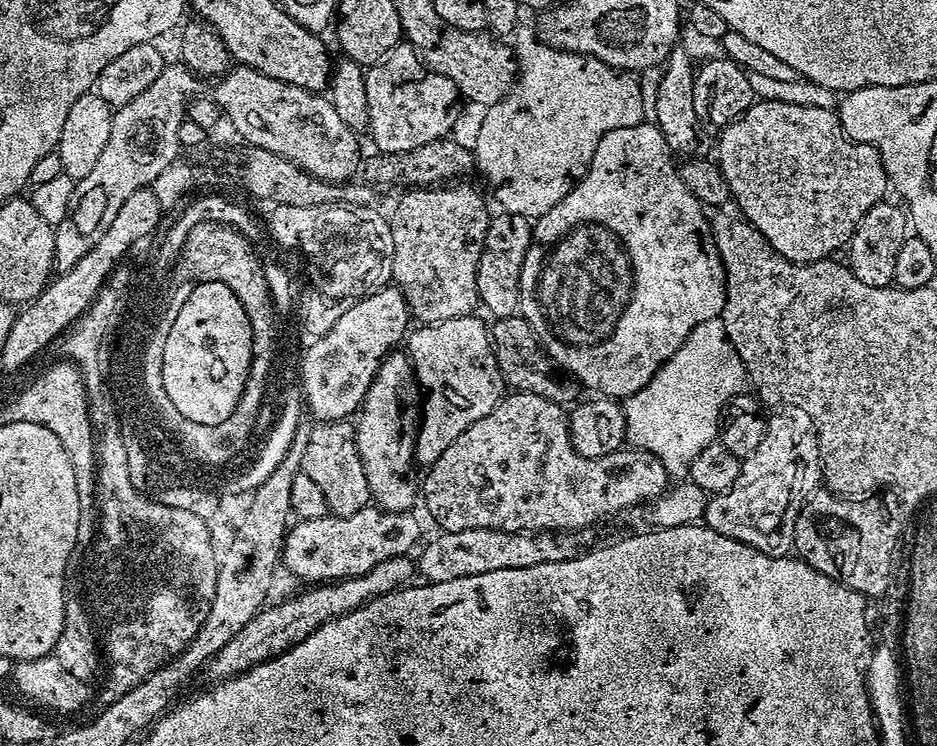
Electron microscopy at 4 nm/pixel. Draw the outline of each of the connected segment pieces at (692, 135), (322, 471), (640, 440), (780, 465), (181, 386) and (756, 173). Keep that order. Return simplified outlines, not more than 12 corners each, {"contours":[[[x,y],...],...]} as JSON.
{"contours":[[[672,51],[656,82],[656,120],[680,158],[705,157],[709,133],[694,106],[695,65]],[[349,421],[315,425],[300,469],[331,515],[371,503]],[[707,320],[622,400],[626,440],[687,477],[746,384]],[[769,415],[703,523],[767,556],[793,551],[822,484],[820,443]],[[222,282],[175,309],[162,382],[179,413],[225,422],[254,368]],[[757,99],[714,160],[777,256],[827,260],[889,191],[831,107]]]}

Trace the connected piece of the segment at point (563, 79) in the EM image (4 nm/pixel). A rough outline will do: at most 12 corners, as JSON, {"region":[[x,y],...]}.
{"region":[[514,33],[516,83],[474,143],[503,211],[544,218],[642,84]]}

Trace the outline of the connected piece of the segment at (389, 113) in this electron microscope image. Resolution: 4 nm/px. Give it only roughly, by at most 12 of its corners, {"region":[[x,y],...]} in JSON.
{"region":[[407,42],[364,73],[375,151],[445,139],[454,82]]}

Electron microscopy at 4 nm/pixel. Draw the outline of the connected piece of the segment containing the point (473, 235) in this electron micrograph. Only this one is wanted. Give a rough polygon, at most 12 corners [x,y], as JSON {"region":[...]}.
{"region":[[466,184],[405,191],[392,280],[421,325],[473,315],[491,217]]}

